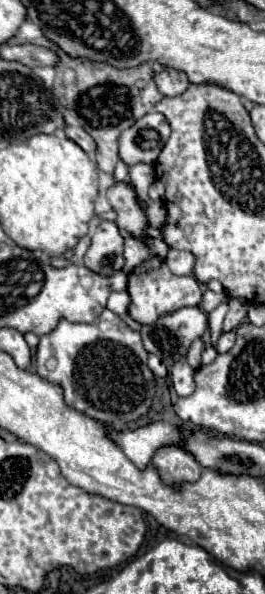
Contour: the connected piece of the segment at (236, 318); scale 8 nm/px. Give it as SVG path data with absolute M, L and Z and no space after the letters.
M229 300L229 312L227 312L227 316L225 316L225 322L223 322L223 332L231 332L233 328L237 328L243 320L245 320L245 316L247 316L247 302L243 302L243 300Z

